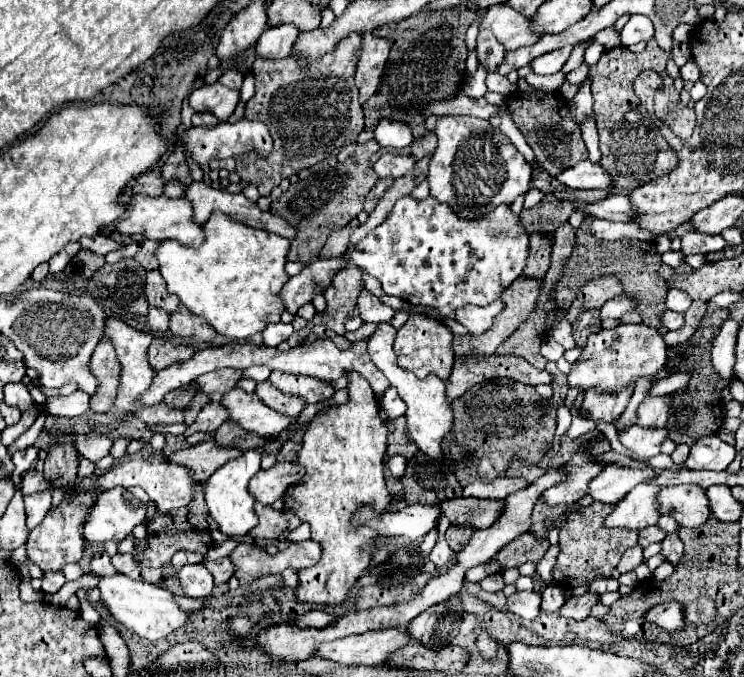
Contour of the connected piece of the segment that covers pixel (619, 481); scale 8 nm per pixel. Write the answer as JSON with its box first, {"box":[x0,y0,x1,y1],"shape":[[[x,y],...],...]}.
{"box":[589,465,657,503],"shape":[[[609,465],[593,483],[589,483],[589,495],[593,495],[595,501],[603,503],[619,503],[635,485],[651,481],[657,473],[647,467],[621,467],[621,465]]]}

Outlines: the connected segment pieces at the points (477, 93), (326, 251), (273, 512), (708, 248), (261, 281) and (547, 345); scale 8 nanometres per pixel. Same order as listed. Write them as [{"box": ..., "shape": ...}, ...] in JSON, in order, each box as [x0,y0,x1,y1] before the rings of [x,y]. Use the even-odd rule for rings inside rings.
[{"box":[463,63,487,98],"shape":[[[479,63],[476,73],[471,77],[470,81],[463,85],[463,92],[473,98],[479,98],[487,92],[485,86],[486,73],[484,67]]]},{"box":[321,219,359,257],"shape":[[[353,219],[345,229],[341,229],[341,231],[335,231],[333,235],[329,235],[329,239],[327,239],[327,245],[323,247],[323,251],[321,251],[321,257],[341,257],[345,251],[347,251],[347,247],[349,247],[349,237],[351,237],[351,233],[353,233],[353,229],[359,225],[359,221],[357,219]]]},{"box":[249,503,289,539],"shape":[[[255,503],[255,511],[259,517],[259,525],[253,527],[253,531],[249,533],[255,539],[277,539],[289,527],[287,517],[271,505]]]},{"box":[681,231,725,255],"shape":[[[687,231],[681,237],[681,251],[685,255],[695,255],[695,253],[711,253],[711,251],[721,251],[725,247],[725,239],[721,235],[701,235],[697,231]]]},{"box":[157,211,291,339],"shape":[[[221,211],[213,213],[203,227],[205,227],[205,243],[197,249],[185,247],[179,241],[163,241],[159,245],[157,249],[159,271],[169,285],[169,291],[177,295],[181,303],[189,307],[189,311],[193,311],[193,315],[203,317],[219,335],[225,335],[229,339],[249,339],[255,333],[261,333],[269,323],[277,323],[281,319],[281,313],[285,311],[279,291],[289,279],[289,275],[285,273],[285,263],[291,241],[275,233],[235,221]]]},{"box":[540,336,565,362],"shape":[[[551,336],[546,337],[541,344],[540,353],[548,361],[557,362],[564,352],[565,349],[555,342]]]}]

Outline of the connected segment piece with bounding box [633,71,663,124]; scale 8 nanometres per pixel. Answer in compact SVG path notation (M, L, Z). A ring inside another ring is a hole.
M643 71L637 79L635 79L635 93L639 95L641 103L647 108L650 116L651 124L658 119L653 112L653 99L655 99L655 91L663 87L661 77L655 71Z

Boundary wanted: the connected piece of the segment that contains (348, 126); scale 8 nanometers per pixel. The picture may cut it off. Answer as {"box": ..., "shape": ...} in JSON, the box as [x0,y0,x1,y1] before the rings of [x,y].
{"box":[235,33,363,195],"shape":[[[351,33],[345,39],[341,39],[341,43],[337,43],[331,53],[311,61],[311,65],[307,63],[307,67],[303,67],[301,59],[291,59],[291,57],[279,59],[279,61],[263,59],[263,57],[255,59],[251,71],[255,75],[257,93],[247,103],[245,117],[265,121],[265,125],[269,127],[269,133],[273,137],[273,151],[265,159],[261,159],[255,151],[235,157],[237,173],[243,181],[255,183],[261,195],[269,195],[271,189],[277,187],[281,179],[285,179],[301,169],[313,167],[315,163],[323,161],[329,155],[329,151],[331,151],[331,155],[337,155],[345,143],[349,145],[357,139],[359,131],[363,129],[363,111],[357,101],[359,93],[357,93],[357,85],[355,85],[355,65],[359,61],[359,53],[361,53],[361,33]]]}

